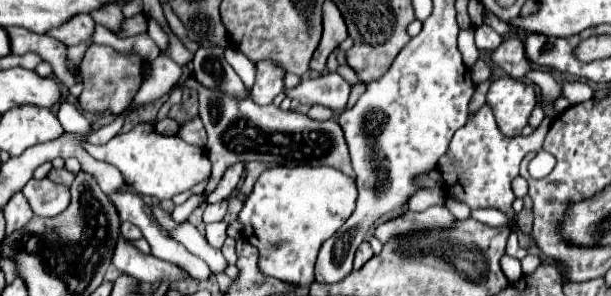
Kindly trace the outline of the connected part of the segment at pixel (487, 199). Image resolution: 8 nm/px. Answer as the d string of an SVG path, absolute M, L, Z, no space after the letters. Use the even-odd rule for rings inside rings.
M485 103L481 109L469 115L467 123L453 135L447 153L441 157L437 171L443 177L443 189L447 197L469 205L469 209L499 209L505 213L515 227L515 233L519 235L519 245L523 249L533 249L535 241L531 233L523 233L519 225L515 223L515 211L513 211L513 189L511 181L519 175L519 163L529 151L541 151L545 133L549 131L551 119L543 119L543 123L535 129L531 137L505 137L495 123L495 117Z

